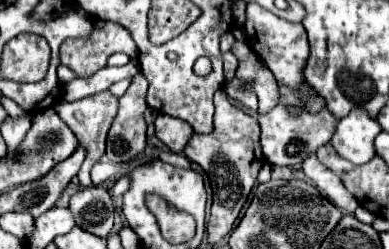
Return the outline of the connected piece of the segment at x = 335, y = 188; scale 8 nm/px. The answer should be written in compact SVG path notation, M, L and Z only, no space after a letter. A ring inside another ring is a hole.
M314 154L310 158L306 158L302 170L310 180L314 180L314 186L320 190L320 194L326 196L336 208L340 208L344 214L354 214L354 210L358 208L356 198L342 186L340 178L336 174L332 174L328 168L324 168L316 160Z

